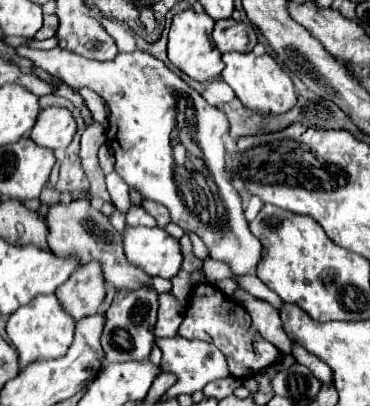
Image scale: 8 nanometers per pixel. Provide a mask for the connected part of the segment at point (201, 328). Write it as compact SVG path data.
M206 283L196 285L188 299L188 309L184 313L182 325L178 327L178 335L182 335L184 339L202 339L214 343L224 353L230 375L246 379L272 365L278 357L278 349L250 329L250 319L240 313L242 309L236 309L236 303L232 303L232 311L224 311L224 307L230 309L230 301L226 301L226 297L216 287L210 287Z

